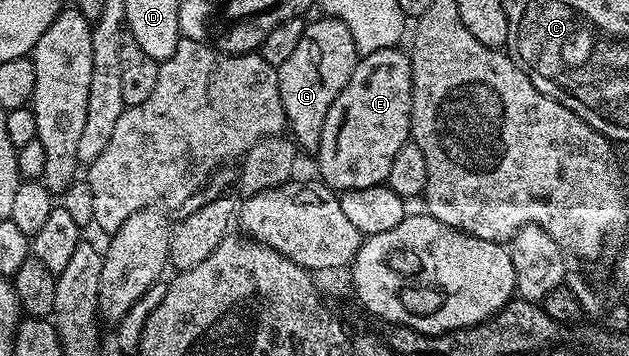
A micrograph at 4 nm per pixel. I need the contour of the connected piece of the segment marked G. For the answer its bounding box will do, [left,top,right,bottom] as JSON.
[276,16,358,152]

